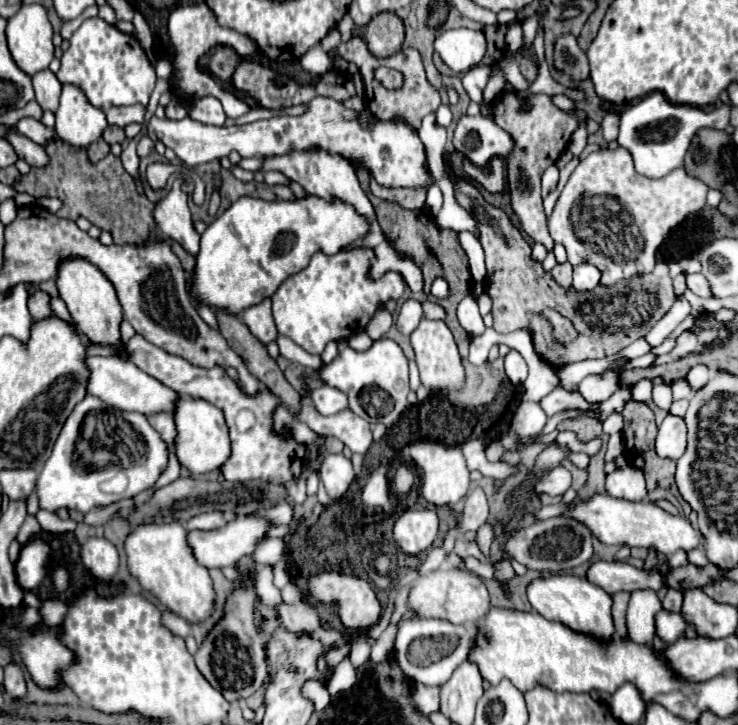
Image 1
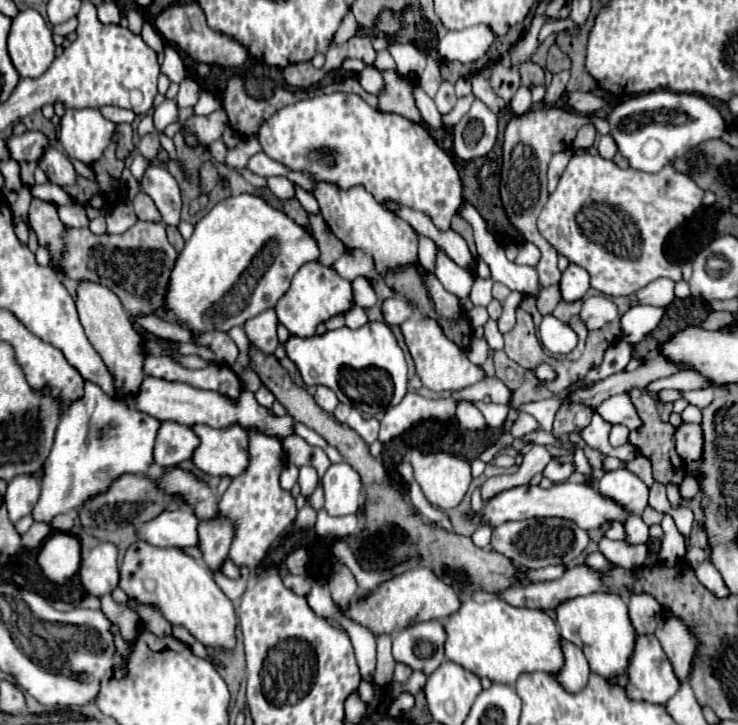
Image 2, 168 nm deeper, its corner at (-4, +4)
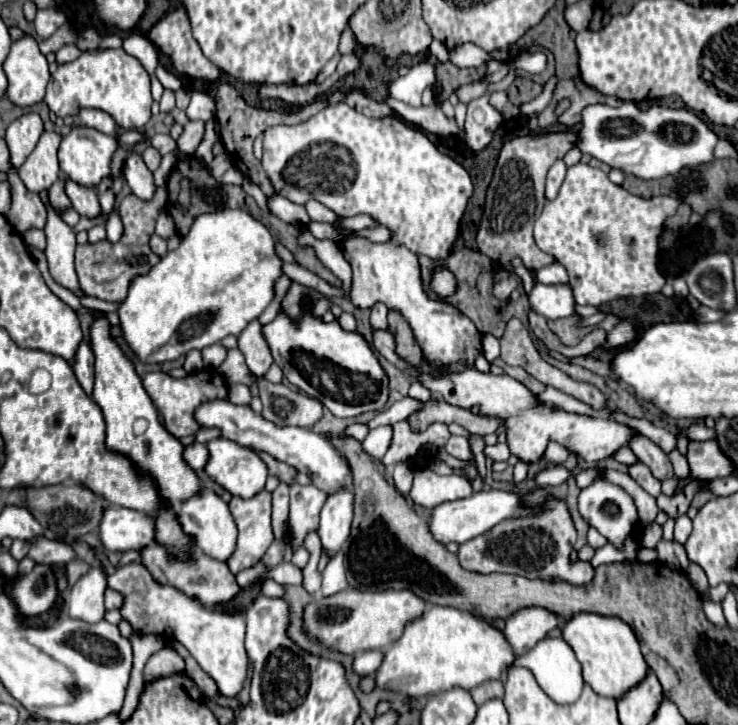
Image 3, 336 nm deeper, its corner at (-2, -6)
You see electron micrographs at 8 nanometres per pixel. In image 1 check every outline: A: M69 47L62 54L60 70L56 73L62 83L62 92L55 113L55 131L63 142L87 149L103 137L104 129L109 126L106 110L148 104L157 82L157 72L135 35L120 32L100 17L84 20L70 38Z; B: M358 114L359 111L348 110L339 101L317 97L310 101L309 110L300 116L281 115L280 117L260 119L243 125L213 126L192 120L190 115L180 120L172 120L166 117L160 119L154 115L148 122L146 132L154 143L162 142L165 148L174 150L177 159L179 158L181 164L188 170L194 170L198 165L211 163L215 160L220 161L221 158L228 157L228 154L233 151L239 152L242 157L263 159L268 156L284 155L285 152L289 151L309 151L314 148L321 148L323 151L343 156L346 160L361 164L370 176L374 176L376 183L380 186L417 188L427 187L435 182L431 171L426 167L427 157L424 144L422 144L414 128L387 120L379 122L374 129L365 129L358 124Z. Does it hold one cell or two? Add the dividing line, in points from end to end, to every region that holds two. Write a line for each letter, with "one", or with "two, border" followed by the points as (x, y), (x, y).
A: two, border (62, 85), (67, 82), (73, 83), (83, 92), (90, 103), (104, 111)
B: one

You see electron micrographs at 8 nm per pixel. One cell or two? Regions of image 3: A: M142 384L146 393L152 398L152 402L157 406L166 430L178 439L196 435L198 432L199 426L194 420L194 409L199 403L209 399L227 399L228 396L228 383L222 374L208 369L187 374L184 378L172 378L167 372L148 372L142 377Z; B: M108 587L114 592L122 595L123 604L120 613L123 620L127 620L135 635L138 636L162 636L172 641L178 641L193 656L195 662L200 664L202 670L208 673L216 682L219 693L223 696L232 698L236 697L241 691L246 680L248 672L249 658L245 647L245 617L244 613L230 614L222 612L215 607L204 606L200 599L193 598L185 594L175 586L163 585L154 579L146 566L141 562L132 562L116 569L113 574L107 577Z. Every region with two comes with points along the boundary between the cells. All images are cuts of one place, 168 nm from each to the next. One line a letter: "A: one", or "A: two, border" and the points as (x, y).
A: one
B: one

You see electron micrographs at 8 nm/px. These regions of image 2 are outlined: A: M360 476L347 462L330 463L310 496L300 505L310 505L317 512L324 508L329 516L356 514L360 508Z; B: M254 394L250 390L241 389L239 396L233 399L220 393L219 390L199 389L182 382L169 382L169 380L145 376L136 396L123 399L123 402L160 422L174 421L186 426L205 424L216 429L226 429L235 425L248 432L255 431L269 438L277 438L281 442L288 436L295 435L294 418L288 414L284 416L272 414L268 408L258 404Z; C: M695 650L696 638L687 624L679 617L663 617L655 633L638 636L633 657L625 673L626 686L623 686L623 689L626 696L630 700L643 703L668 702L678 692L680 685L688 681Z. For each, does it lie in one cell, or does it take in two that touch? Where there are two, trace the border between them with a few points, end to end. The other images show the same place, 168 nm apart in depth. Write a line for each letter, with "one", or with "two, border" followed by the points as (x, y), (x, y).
A: two, border (320, 480), (323, 490), (323, 507)
B: one
C: two, border (655, 633), (655, 637), (680, 684)

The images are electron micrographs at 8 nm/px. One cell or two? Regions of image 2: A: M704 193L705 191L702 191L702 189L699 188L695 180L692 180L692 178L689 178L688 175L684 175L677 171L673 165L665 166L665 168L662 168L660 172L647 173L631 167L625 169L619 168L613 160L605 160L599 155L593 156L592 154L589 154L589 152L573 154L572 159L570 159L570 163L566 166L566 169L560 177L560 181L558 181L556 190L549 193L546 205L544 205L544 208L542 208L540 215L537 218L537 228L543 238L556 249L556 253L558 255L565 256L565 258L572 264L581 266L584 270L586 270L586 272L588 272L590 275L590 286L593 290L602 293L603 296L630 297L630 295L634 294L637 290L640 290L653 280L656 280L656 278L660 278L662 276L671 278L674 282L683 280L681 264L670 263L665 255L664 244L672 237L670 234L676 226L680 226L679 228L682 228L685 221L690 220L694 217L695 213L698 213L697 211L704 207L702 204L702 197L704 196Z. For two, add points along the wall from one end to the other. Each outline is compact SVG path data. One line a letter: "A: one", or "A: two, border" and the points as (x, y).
A: one

